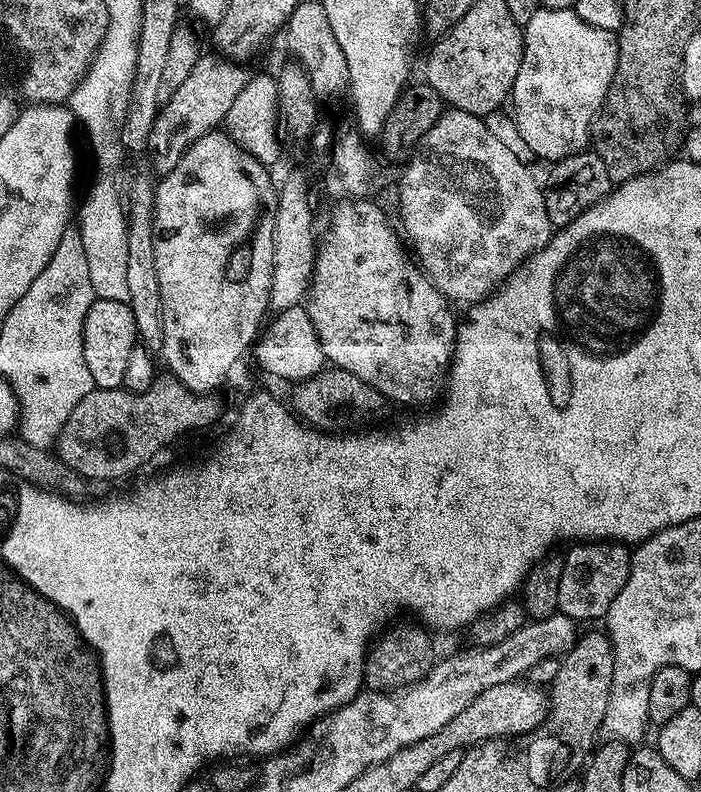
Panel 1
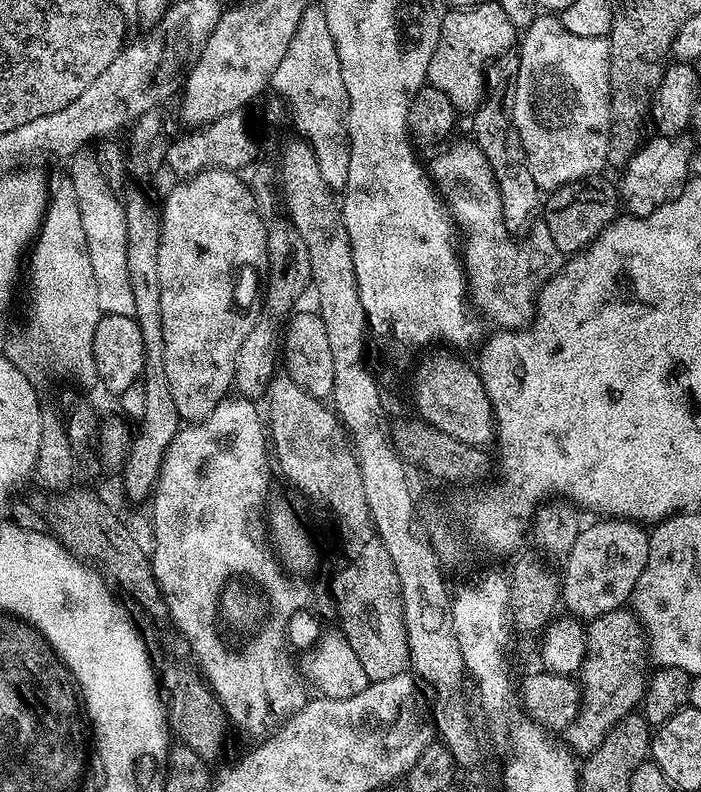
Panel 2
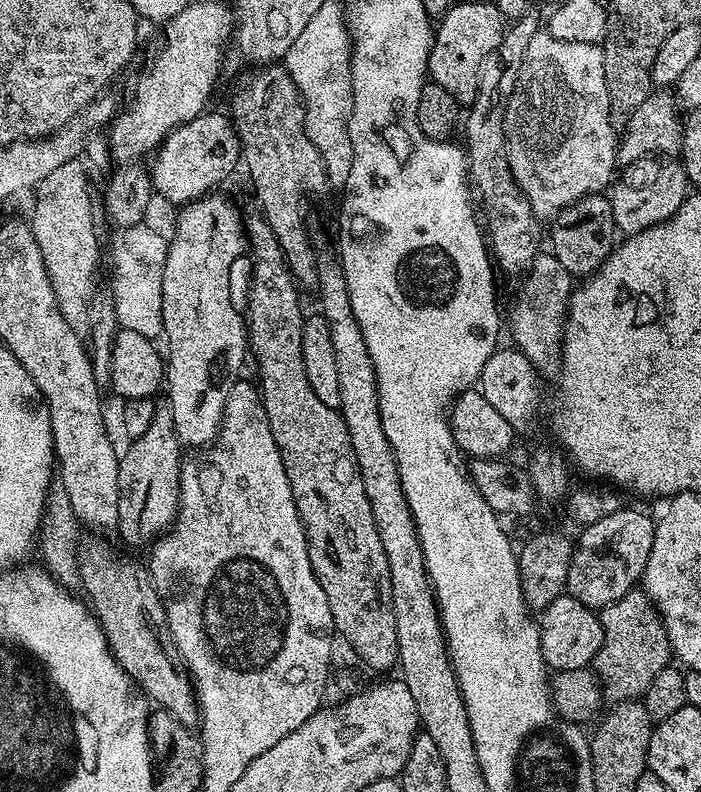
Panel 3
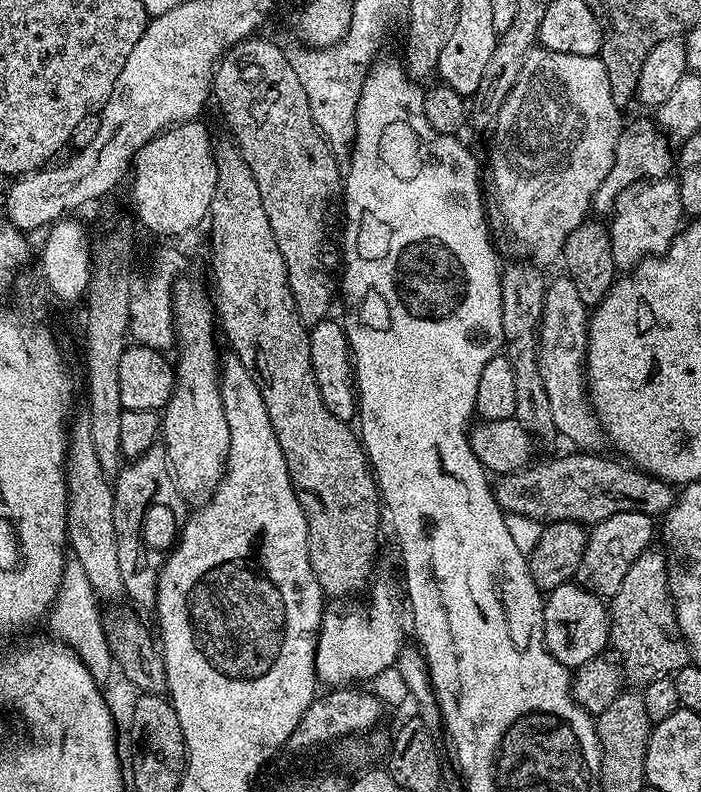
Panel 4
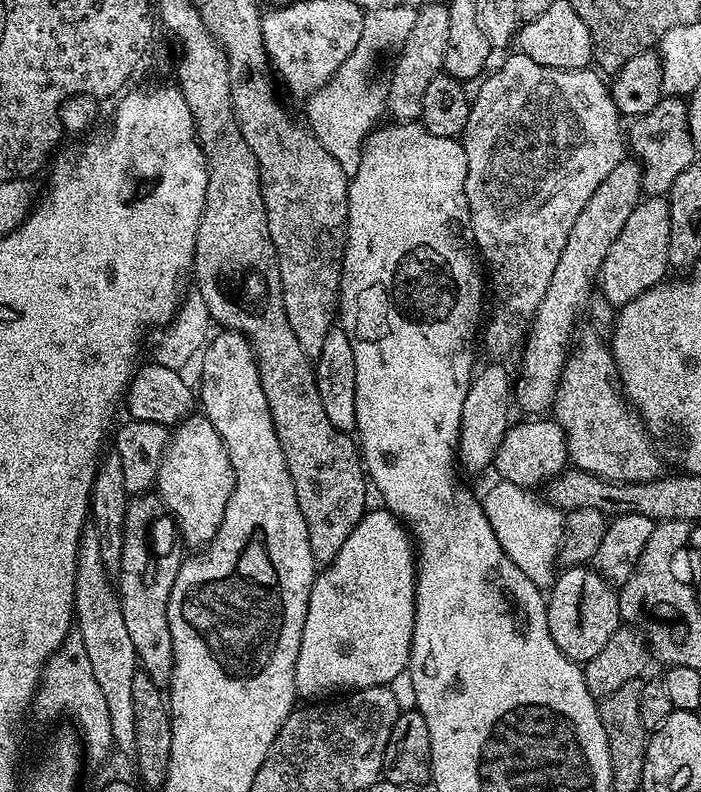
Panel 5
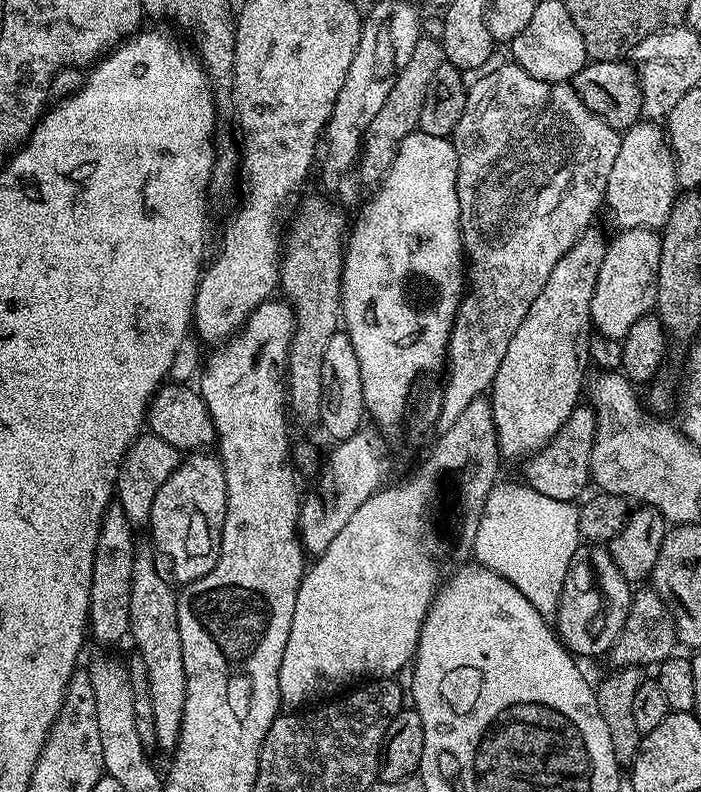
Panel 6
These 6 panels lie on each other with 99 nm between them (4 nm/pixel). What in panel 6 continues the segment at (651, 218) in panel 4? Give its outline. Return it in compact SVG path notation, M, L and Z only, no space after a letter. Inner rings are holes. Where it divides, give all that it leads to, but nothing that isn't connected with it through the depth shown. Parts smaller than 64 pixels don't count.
M627 228L615 233L616 237L608 240L606 258L602 258L602 270L598 270L598 286L594 286L594 298L590 302L592 327L606 339L623 341L628 331L636 323L649 315L656 307L656 287L658 286L658 258L660 257L659 231L650 228Z

